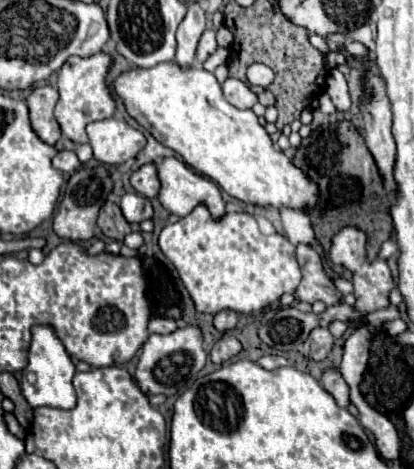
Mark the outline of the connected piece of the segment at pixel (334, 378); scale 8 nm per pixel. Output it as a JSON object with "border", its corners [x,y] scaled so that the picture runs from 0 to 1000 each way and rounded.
{"border":[[[792,785],[778,793],[778,806],[773,806],[773,819],[807,844],[807,853],[821,861],[821,866],[841,866],[845,861],[845,849],[841,849],[841,819],[826,802],[826,793],[816,785]]]}

